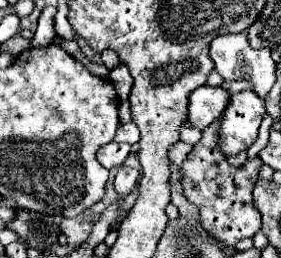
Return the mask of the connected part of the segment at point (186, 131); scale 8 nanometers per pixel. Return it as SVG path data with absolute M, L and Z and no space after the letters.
M186 121L186 124L180 130L180 139L194 146L202 138L202 134L203 131L192 128Z

